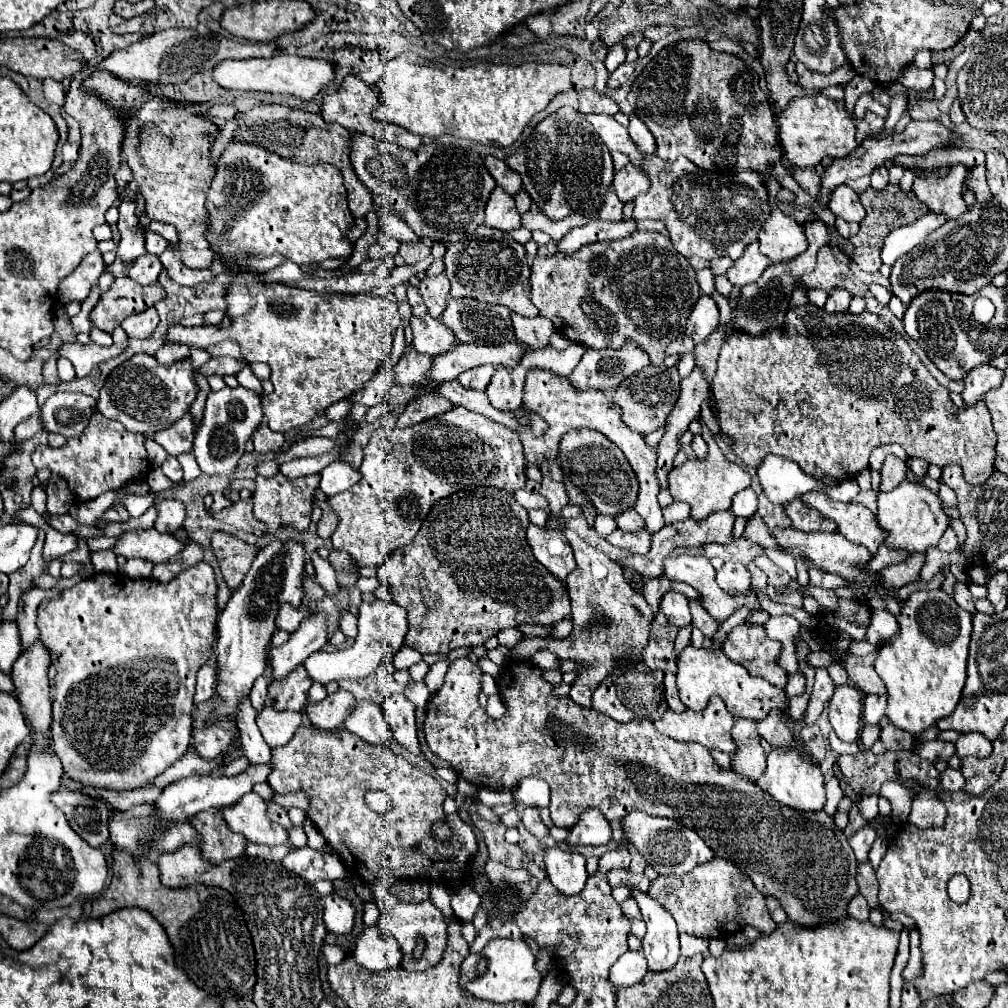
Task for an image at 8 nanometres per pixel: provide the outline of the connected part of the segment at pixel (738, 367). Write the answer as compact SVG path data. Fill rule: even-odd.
M806 303L802 307L790 307L782 327L768 329L762 335L748 335L744 331L734 331L732 335L728 335L728 339L724 341L724 345L720 349L718 369L712 379L712 393L714 393L716 403L720 405L720 427L724 433L728 433L734 439L732 451L748 467L758 467L766 455L778 455L778 457L798 463L800 469L804 469L804 473L808 473L808 475L814 475L814 477L830 475L830 477L838 477L838 479L850 479L850 475L856 475L858 471L868 467L868 457L874 447L886 445L886 443L898 443L906 449L906 453L910 457L920 457L932 465L944 467L948 463L958 463L964 471L964 479L972 485L982 485L992 473L992 463L994 463L994 453L996 453L996 433L992 429L992 417L988 413L988 407L982 401L978 401L972 407L958 409L950 399L950 391L946 387L942 387L930 375L930 371L922 365L918 355L906 343L906 339L902 339L900 333L894 335L894 329L888 323L884 323L878 315L868 313L868 311L864 311L860 315L828 313L828 311L824 311L824 307Z

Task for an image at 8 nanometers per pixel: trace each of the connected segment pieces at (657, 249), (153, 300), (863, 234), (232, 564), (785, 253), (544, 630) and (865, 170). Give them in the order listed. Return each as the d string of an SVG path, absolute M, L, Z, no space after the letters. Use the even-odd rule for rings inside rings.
M638 231L632 237L618 241L584 245L584 249L570 255L536 255L530 269L530 297L540 309L540 315L548 317L556 325L558 333L564 333L568 339L592 349L618 349L626 339L634 339L648 351L654 365L660 365L666 357L666 347L682 337L686 319L700 297L696 271L688 259L676 251L668 237L650 231Z
M118 277L112 283L112 287L106 293L102 293L98 305L90 313L90 319L98 329L112 333L114 327L118 327L124 321L124 317L140 313L156 305L164 297L166 297L166 289L160 283L152 283L144 287L144 285L136 285L128 277Z
M888 185L886 189L882 191L876 191L876 189L866 189L864 193L860 193L860 201L866 209L866 217L864 221L860 221L860 231L856 235L852 235L848 241L852 241L852 247L854 247L854 255L852 255L852 261L862 269L862 271L868 271L868 273L876 273L882 265L882 259L880 259L880 253L882 253L882 247L884 247L884 239L886 235L892 231L892 229L898 229L902 225L908 225L908 223L914 223L916 219L920 219L922 215L928 213L928 207L922 205L914 195L908 195L908 193L902 193L898 187L894 185Z
M214 531L212 535L212 551L218 559L218 565L222 569L224 581L230 589L238 589L240 583L252 563L252 557L256 555L256 545L250 545L230 533Z
M760 173L762 181L768 189L768 197L770 197L770 217L768 221L762 225L762 233L758 237L760 241L760 251L770 257L774 263L778 261L790 261L792 257L800 255L806 251L806 235L804 229L800 227L800 223L788 215L784 215L778 207L776 207L776 193L780 189L780 185L774 181L772 175L768 173Z
M518 625L518 631L522 633L522 637L550 637L552 635L552 627L543 627L540 625Z
M910 119L910 123L906 125L906 129L900 133L900 135L888 135L888 137L882 137L882 139L864 139L860 143L860 147L856 147L852 151L852 157L846 157L844 161L834 161L824 177L822 177L822 195L820 195L820 205L826 205L828 203L828 193L840 185L840 183L846 183L848 179L856 179L856 177L862 177L862 175L870 175L874 169L882 167L886 161L892 161L896 159L898 155L926 155L928 151L948 151L948 149L956 149L956 147L962 147L964 141L948 127L944 127L940 121L914 121Z

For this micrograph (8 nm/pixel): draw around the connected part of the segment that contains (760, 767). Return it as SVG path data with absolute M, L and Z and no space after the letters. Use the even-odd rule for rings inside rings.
M736 719L732 727L732 737L738 745L732 755L732 769L744 777L756 781L766 769L766 753L760 745L760 735L756 731L756 721Z

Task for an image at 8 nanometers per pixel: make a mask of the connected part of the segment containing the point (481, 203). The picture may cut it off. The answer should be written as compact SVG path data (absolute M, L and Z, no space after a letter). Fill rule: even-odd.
M354 133L350 149L350 161L358 179L382 199L388 213L404 217L418 237L454 243L484 223L484 207L496 181L476 151L440 141L422 143L416 151L408 151L376 141L366 133Z

